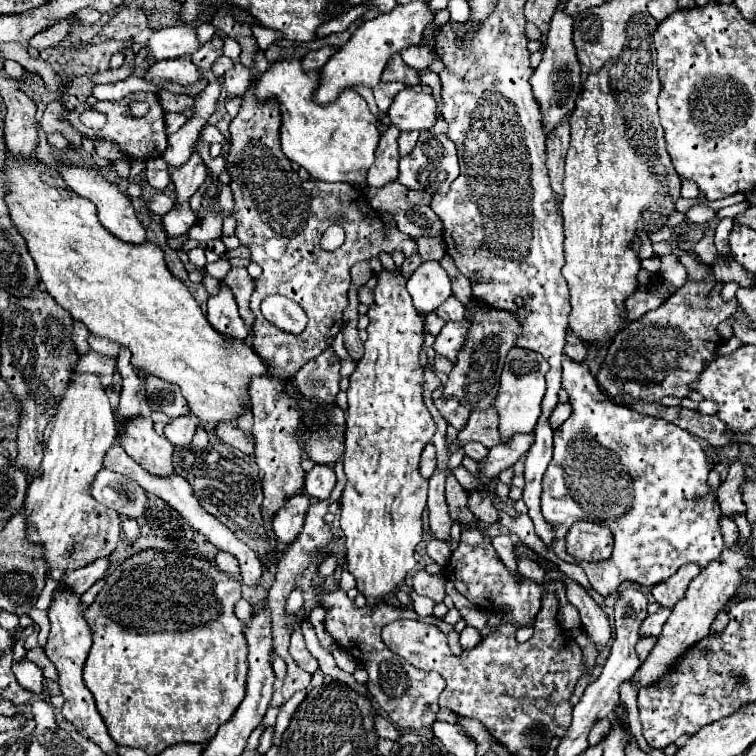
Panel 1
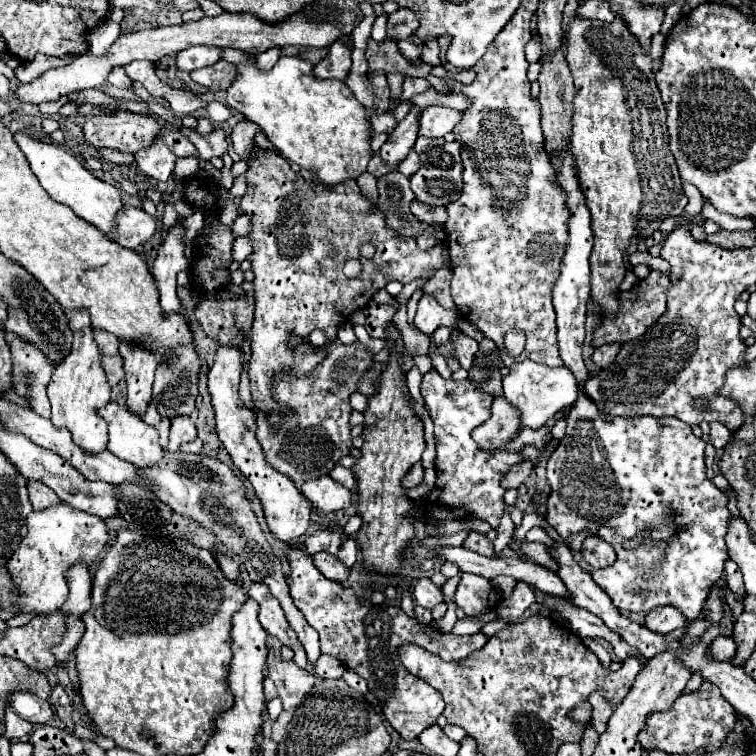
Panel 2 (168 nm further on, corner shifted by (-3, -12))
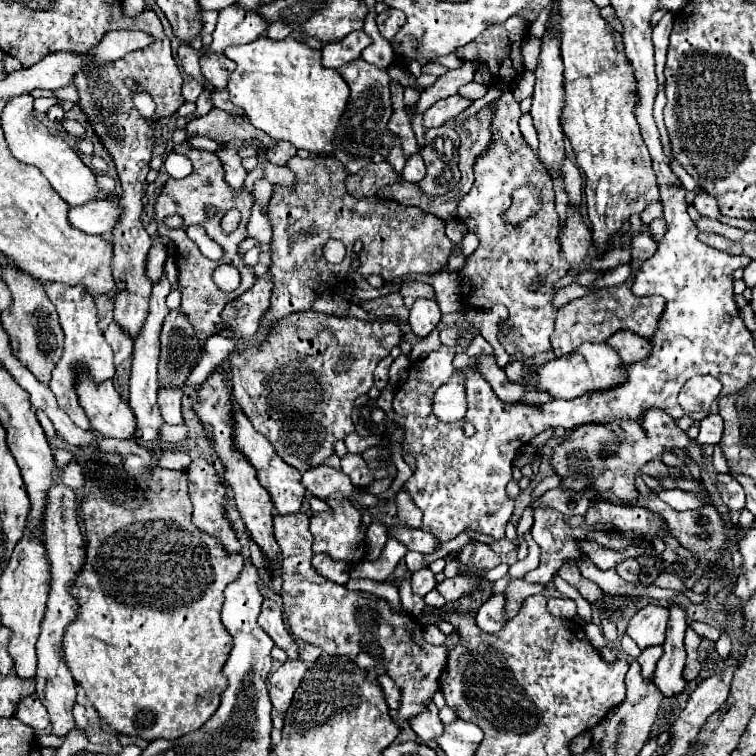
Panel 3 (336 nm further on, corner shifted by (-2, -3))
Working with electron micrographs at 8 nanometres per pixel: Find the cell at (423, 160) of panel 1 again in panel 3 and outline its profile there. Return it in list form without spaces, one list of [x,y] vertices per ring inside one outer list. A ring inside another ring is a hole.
[[[442,125],[426,131],[424,147],[420,151],[426,163],[426,177],[418,183],[426,195],[444,195],[458,185],[458,147],[460,137],[454,127]]]

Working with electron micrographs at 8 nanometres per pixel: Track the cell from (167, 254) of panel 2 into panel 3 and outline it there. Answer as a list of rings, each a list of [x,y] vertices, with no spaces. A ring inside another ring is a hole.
[[[164,273],[162,279],[158,283],[154,283],[152,297],[150,297],[148,323],[144,323],[144,335],[140,335],[140,339],[136,339],[134,353],[132,353],[132,373],[130,373],[130,399],[128,399],[128,405],[130,405],[130,409],[134,411],[134,415],[138,419],[136,439],[142,439],[142,441],[160,439],[160,427],[164,425],[164,419],[160,415],[160,405],[158,405],[156,367],[158,367],[158,355],[160,355],[160,331],[162,331],[162,323],[164,323],[164,319],[168,315],[166,297],[168,297],[170,289],[172,289],[170,281],[168,281],[168,277]]]

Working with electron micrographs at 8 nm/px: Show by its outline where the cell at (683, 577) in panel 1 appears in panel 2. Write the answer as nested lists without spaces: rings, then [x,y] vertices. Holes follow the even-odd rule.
[[[661,606],[661,608],[653,608],[647,618],[645,618],[645,626],[657,634],[669,634],[681,626],[685,626],[685,618],[679,610],[675,610],[673,606]]]

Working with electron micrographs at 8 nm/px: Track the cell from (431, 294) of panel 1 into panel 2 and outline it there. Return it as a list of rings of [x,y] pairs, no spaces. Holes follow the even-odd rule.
[[[423,296],[419,300],[417,314],[413,318],[413,324],[427,336],[431,336],[439,326],[453,326],[459,320],[457,310],[445,310],[437,304],[433,296]]]

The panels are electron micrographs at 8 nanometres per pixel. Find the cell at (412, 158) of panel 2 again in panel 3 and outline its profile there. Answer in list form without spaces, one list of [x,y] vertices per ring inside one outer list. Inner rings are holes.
[[[418,153],[406,157],[406,165],[404,165],[404,171],[402,171],[402,177],[410,183],[418,183],[422,177],[424,177],[424,161]]]

